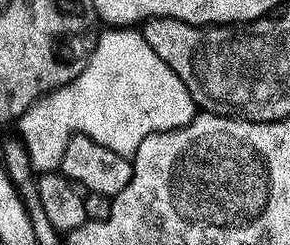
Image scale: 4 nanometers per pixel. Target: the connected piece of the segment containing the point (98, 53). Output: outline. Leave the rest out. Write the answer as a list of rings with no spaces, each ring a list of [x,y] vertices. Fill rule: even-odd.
[[[107,28],[104,31],[87,62],[87,67],[80,74],[78,71],[77,77],[66,86],[61,86],[46,98],[39,99],[18,119],[17,127],[19,126],[23,133],[21,141],[40,175],[58,171],[62,167],[65,148],[75,135],[91,138],[118,154],[134,156],[149,136],[179,130],[197,117],[195,101],[185,84],[164,64],[158,49],[152,43],[146,42],[138,29]]]

